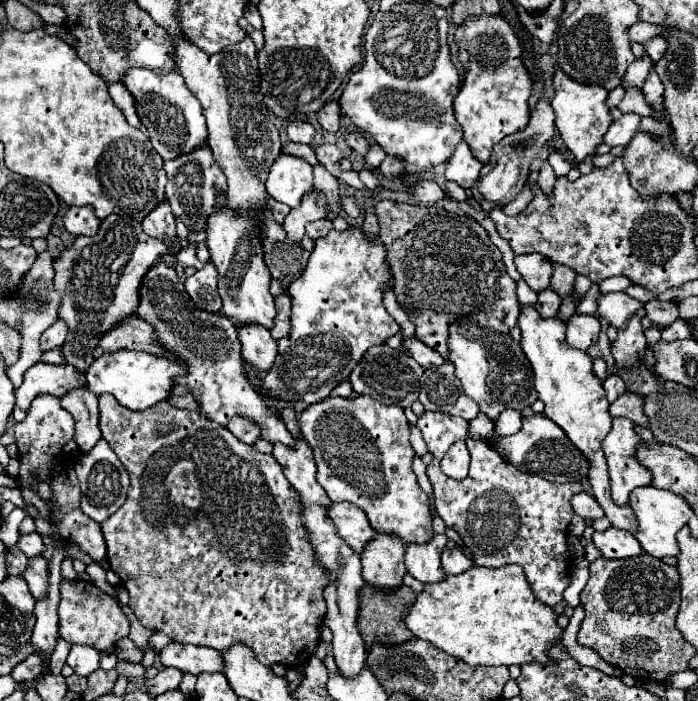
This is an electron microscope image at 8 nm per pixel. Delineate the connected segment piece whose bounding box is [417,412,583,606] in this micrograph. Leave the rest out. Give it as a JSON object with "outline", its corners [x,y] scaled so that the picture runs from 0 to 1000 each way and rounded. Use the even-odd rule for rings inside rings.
{"outline":[[[609,588],[597,599],[597,611],[620,648],[612,679],[620,690],[626,733],[663,767],[683,807],[715,810],[723,805],[744,805],[766,853],[784,864],[795,864],[807,856],[807,845],[818,833],[815,813],[821,793],[812,779],[812,750],[821,739],[818,710],[832,702],[835,693],[830,688],[792,690],[738,670],[738,665],[723,659],[698,628],[672,625],[669,605],[669,599],[635,588]],[[655,628],[666,628],[675,648],[675,668],[666,685],[638,679],[629,665],[638,645]]]}

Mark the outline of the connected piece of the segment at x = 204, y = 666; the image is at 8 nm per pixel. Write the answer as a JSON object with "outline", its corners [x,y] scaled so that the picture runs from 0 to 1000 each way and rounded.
{"outline":[[[245,916],[228,930],[228,939],[234,950],[248,950],[279,964],[288,959],[317,959],[322,953],[317,930],[297,922]]]}

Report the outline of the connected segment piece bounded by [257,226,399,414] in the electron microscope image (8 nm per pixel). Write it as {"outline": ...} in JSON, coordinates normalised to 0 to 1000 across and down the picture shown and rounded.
{"outline":[[[500,322],[491,331],[474,328],[466,340],[451,342],[451,354],[437,388],[411,414],[420,434],[417,476],[400,485],[400,508],[391,519],[391,528],[385,528],[385,534],[368,531],[377,562],[383,568],[414,573],[426,585],[426,591],[446,576],[466,571],[486,545],[500,539],[506,522],[532,494],[549,491],[554,482],[572,474],[572,462],[549,437],[549,417],[560,408],[560,399],[563,391],[554,374],[552,348],[543,340],[529,340],[520,325]]]}

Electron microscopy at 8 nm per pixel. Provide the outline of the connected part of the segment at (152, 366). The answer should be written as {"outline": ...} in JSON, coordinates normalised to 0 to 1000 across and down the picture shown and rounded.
{"outline":[[[170,499],[170,502],[153,502],[145,511],[139,511],[128,528],[125,528],[125,553],[133,562],[162,562],[165,571],[185,582],[185,585],[211,585],[234,571],[242,568],[251,536],[262,536],[265,522],[242,514],[242,511],[225,511],[211,502],[191,502],[191,499]]]}

